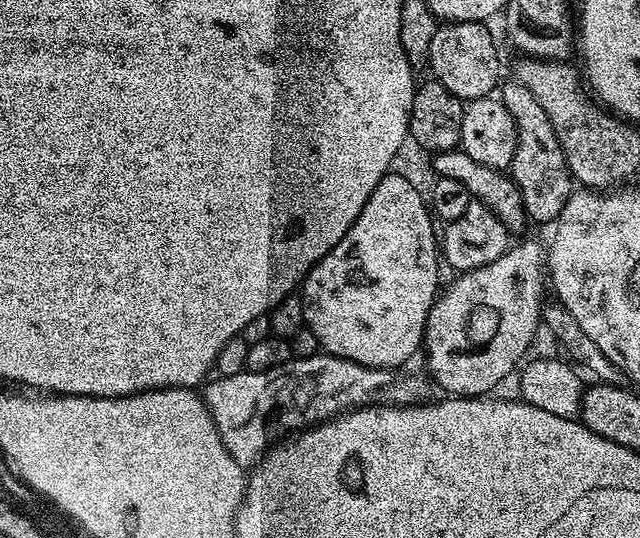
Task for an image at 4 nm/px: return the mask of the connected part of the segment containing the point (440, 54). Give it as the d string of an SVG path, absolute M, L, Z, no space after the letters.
M443 22L436 29L436 37L432 37L429 70L434 70L431 71L433 78L438 79L448 93L464 101L485 99L500 83L498 74L502 71L502 63L498 60L494 35L488 28L486 23Z

